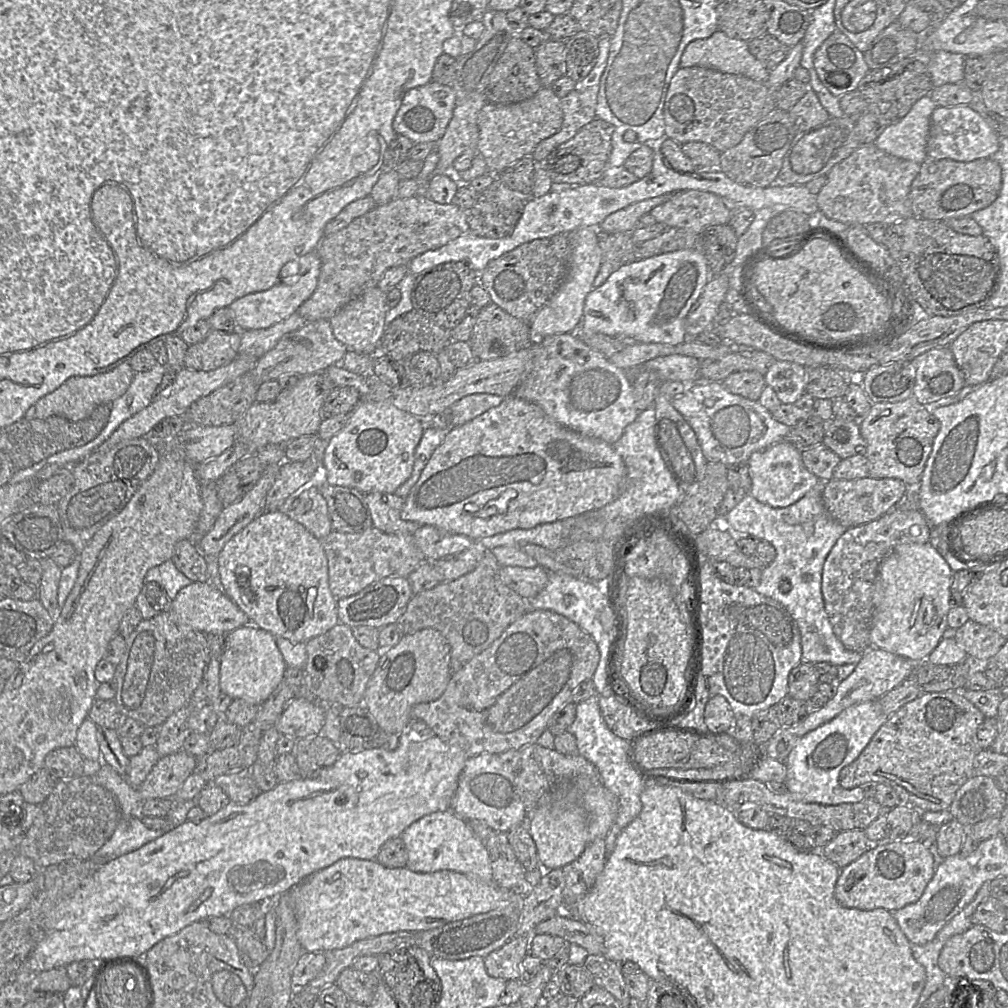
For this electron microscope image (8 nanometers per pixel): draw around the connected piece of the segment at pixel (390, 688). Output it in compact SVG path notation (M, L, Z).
M425 628L405 634L388 650L383 650L377 667L367 683L363 706L369 710L378 725L390 734L407 731L411 709L419 703L437 700L451 679L451 647L436 629Z

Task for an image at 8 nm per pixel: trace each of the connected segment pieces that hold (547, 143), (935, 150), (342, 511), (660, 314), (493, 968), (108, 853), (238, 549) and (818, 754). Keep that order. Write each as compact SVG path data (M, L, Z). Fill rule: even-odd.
M611 37L598 38L598 57L596 63L589 74L584 79L576 82L573 90L570 91L565 97L561 98L560 102L563 112L562 126L557 133L547 139L544 139L536 146L531 154L532 158L536 162L543 161L553 149L572 139L582 127L596 118L596 105L600 88L600 78L607 64L611 40Z
M969 105L936 107L930 119L927 158L970 162L989 158L999 149L999 135Z
M319 475L316 481L327 502L333 530L359 533L373 527L365 493L355 488L323 482L323 475Z
M692 249L663 253L626 263L613 272L601 286L589 292L578 329L571 333L580 339L581 336L601 333L614 338L632 337L638 343L681 344L687 340L685 318L709 279L710 270L705 255Z
M514 936L502 947L488 954L484 958L487 973L506 981L519 979L522 961L530 952L529 936Z
M142 816L122 818L112 837L97 850L91 859L97 859L98 861L115 859L139 849L168 832L148 829L144 826L141 818Z
M261 512L225 544L217 557L224 593L248 616L252 625L275 637L306 642L339 623L338 599L329 587L328 560L322 542L285 513Z
M877 700L852 705L831 721L807 733L785 761L785 783L791 794L808 803L839 805L864 800L863 787L845 789L839 784L840 771L865 749L878 729L887 721Z

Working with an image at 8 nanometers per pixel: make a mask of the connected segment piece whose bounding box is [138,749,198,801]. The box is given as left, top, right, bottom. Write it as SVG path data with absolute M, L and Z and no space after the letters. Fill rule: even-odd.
M183 749L160 757L138 788L142 799L173 799L184 781L193 773L197 760Z

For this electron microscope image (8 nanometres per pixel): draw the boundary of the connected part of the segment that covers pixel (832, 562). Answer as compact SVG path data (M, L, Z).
M894 507L891 511L874 521L848 528L837 540L824 562L821 589L825 610L833 631L846 649L864 653L870 647L873 647L870 641L870 626L874 613L874 582L882 560L898 545L929 543L931 527L931 524L920 509L901 510L898 507Z

